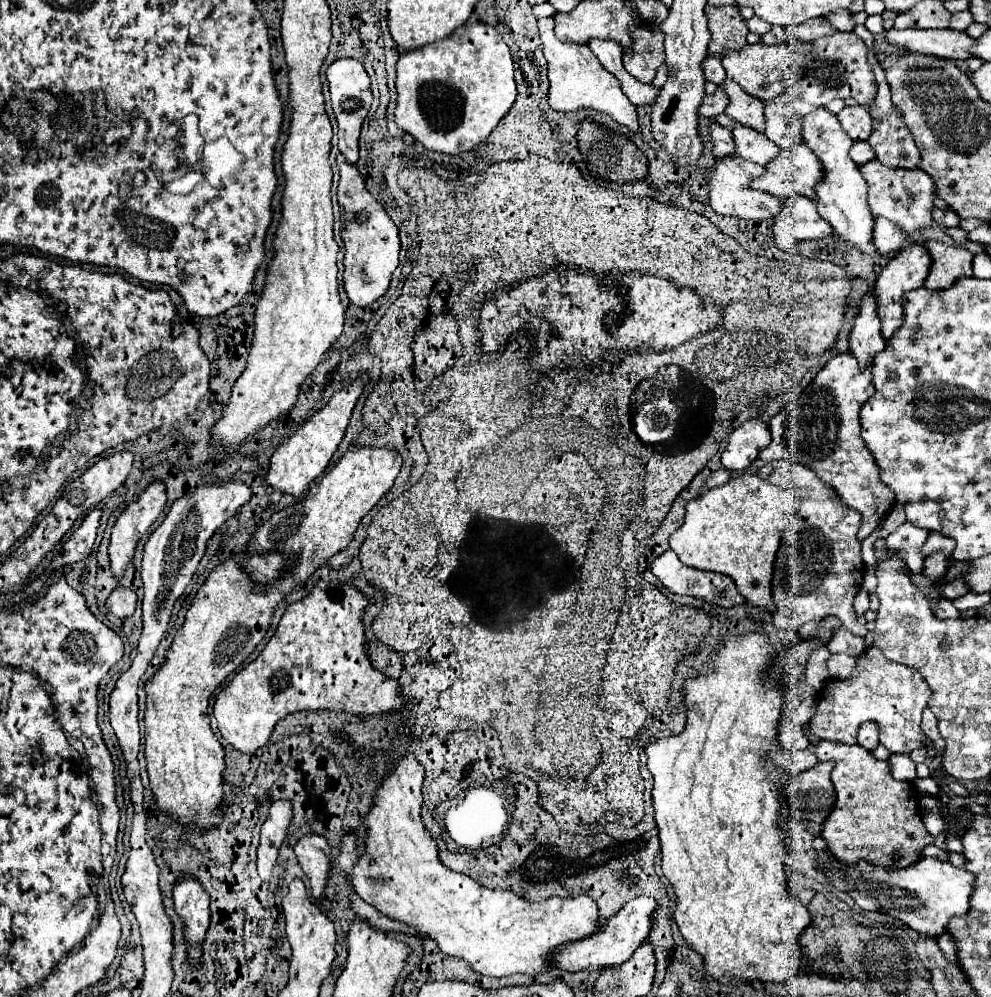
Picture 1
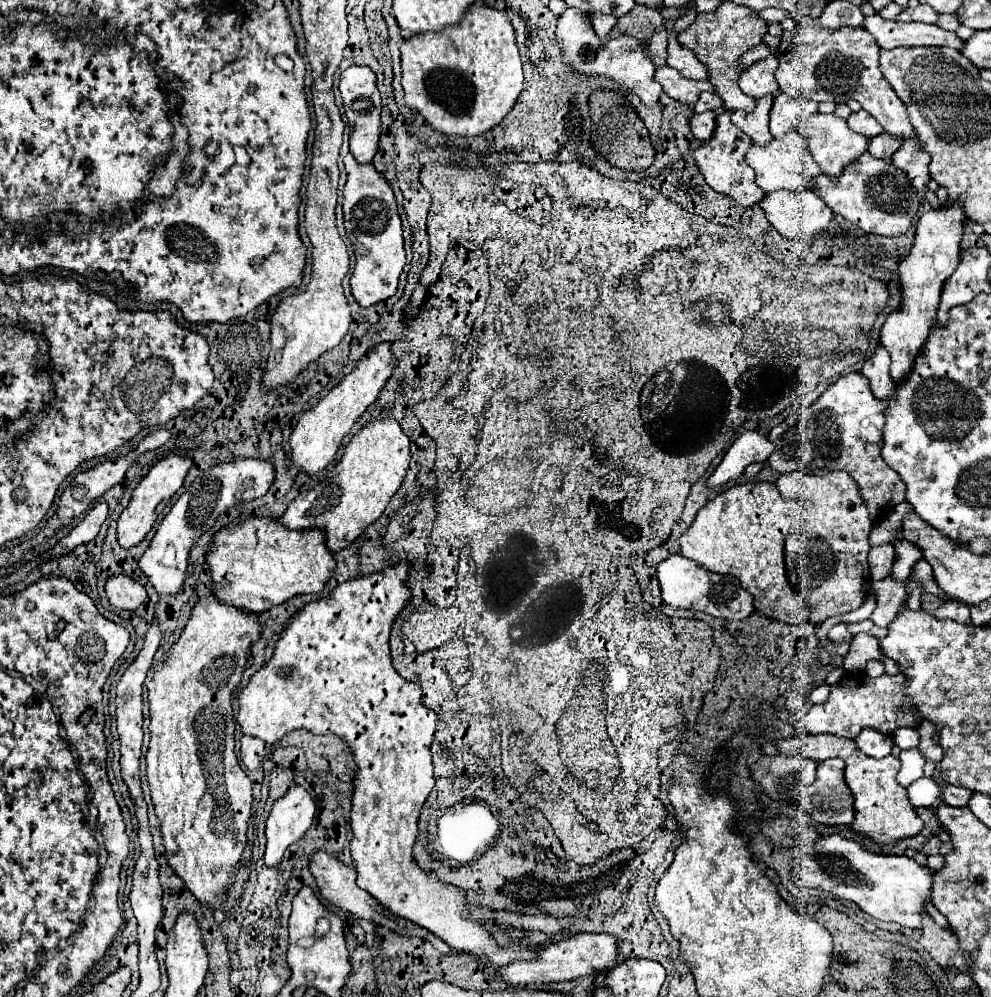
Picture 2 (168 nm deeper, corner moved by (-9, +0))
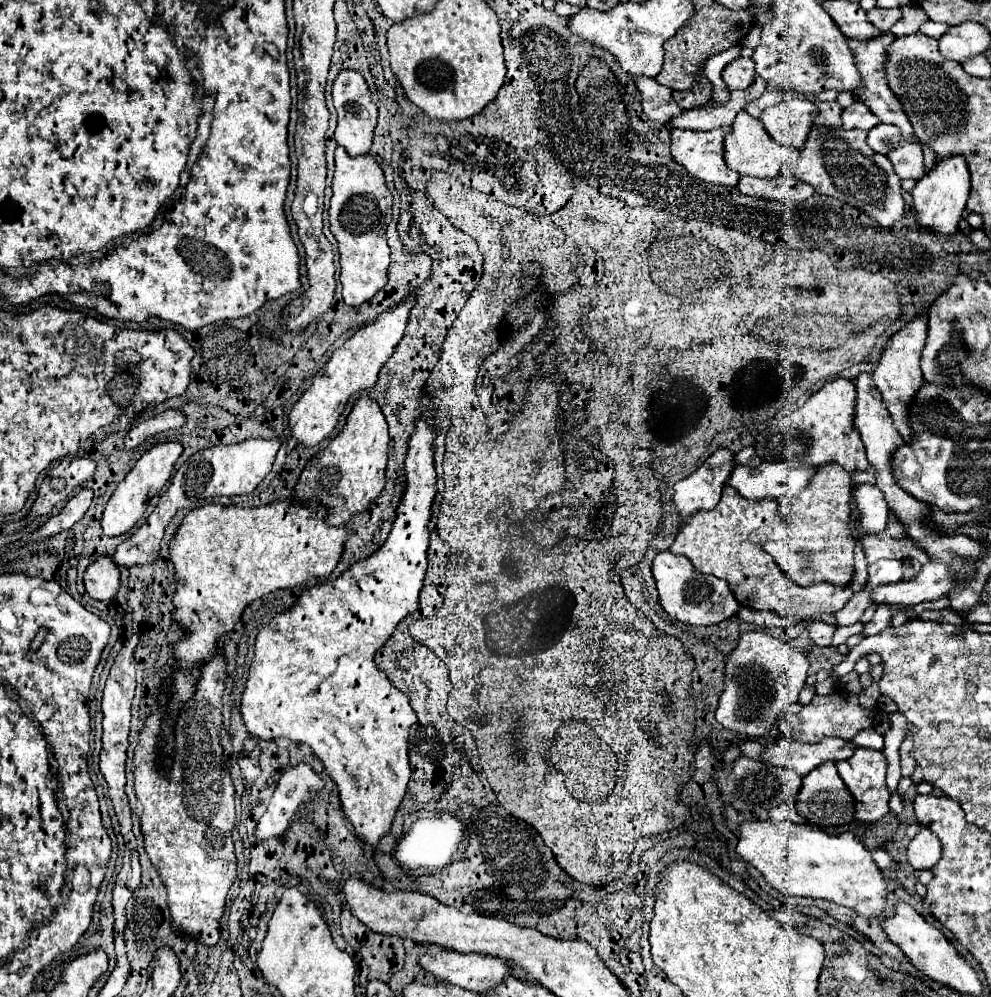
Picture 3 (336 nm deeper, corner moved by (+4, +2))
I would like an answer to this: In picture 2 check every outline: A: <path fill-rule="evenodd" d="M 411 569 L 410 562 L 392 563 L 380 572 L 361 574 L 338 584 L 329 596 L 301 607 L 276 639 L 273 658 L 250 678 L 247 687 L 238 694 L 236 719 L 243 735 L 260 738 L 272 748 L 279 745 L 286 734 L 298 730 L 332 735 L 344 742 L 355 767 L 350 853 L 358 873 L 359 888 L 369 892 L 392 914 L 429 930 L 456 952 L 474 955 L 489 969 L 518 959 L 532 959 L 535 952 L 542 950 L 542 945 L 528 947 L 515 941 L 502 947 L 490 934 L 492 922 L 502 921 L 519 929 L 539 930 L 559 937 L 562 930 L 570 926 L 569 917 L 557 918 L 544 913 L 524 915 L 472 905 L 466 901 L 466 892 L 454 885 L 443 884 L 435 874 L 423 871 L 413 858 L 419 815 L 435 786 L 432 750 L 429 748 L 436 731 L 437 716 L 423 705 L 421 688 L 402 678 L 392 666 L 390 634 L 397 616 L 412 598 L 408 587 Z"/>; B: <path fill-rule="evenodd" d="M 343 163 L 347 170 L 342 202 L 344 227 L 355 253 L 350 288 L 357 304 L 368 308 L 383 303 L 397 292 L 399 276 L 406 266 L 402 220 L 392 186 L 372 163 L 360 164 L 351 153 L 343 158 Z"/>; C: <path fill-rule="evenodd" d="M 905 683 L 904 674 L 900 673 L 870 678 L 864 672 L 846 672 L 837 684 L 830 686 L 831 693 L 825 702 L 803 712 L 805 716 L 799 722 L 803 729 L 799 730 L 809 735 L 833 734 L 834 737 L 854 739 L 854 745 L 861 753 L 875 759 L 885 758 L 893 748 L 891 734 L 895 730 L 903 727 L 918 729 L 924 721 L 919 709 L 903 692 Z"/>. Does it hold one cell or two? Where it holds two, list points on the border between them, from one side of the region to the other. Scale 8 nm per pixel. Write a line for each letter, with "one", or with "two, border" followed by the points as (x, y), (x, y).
A: one
B: one
C: two, border (890, 735), (865, 727), (854, 739)

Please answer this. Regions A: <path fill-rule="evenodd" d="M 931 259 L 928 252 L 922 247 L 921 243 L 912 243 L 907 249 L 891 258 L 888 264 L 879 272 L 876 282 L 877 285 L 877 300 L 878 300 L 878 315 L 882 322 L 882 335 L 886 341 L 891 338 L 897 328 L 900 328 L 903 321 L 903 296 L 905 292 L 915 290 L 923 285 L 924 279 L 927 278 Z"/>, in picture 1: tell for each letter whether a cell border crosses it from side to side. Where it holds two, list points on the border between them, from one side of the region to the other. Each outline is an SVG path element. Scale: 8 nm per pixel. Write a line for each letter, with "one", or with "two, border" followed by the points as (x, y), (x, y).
A: one

